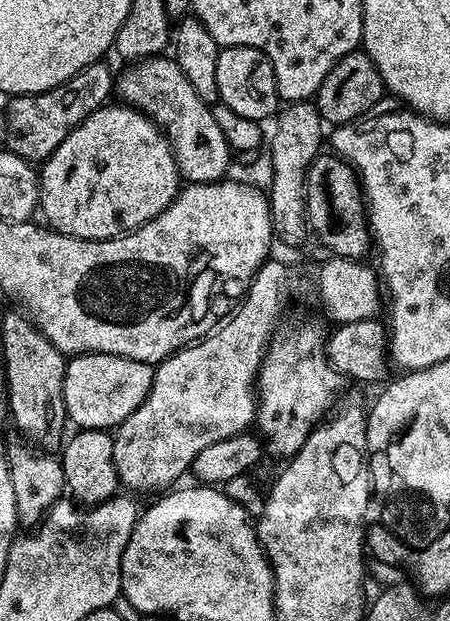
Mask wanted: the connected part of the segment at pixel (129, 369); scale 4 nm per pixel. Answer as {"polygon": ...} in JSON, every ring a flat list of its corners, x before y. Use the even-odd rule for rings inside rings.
{"polygon":[[81,353,67,361,62,408,80,430,114,430,131,417,151,391,155,369,148,362,108,353]]}

